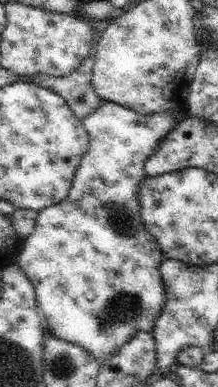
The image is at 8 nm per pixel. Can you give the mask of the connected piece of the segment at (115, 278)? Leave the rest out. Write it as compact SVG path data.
M110 101L104 102L105 103L95 113L92 113L82 121L84 128L86 128L89 134L89 149L80 161L73 178L71 189L62 202L39 212L33 233L27 238L24 250L21 252L21 256L17 262L24 271L24 274L28 276L34 285L37 307L40 310L46 331L52 331L62 340L67 340L72 344L79 344L87 348L99 360L99 366L101 366L109 356L112 356L124 343L127 343L127 340L130 340L130 337L135 335L136 331L152 332L157 316L160 316L160 311L163 309L165 290L159 266L164 261L164 254L160 248L159 241L145 229L141 215L141 202L138 188L147 177L146 171L143 168L149 157L157 151L157 148L161 145L163 140L188 117L187 112L182 111L178 111L177 113L166 111L143 115L134 109L126 108L118 103Z

